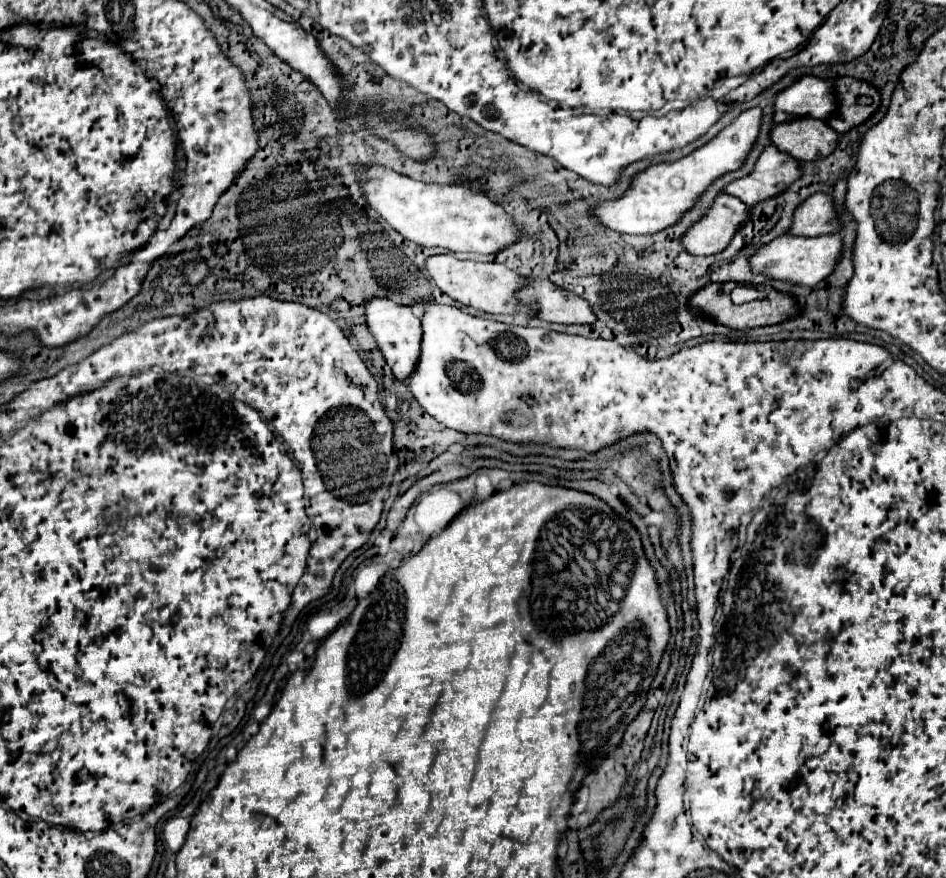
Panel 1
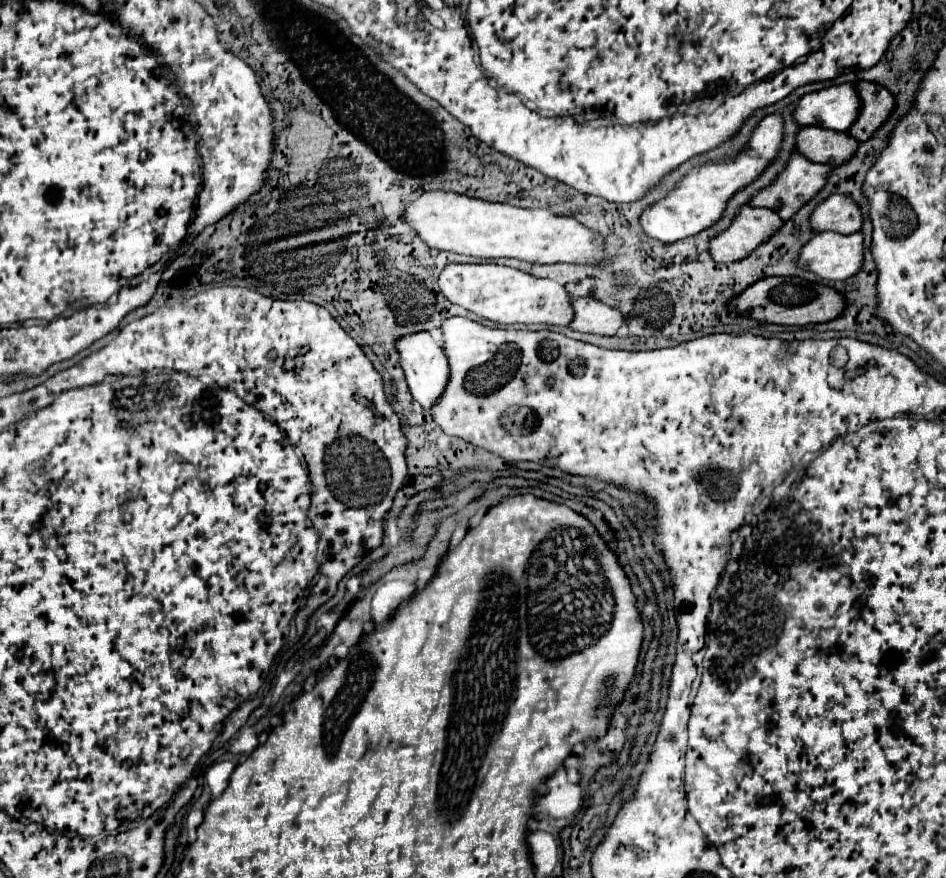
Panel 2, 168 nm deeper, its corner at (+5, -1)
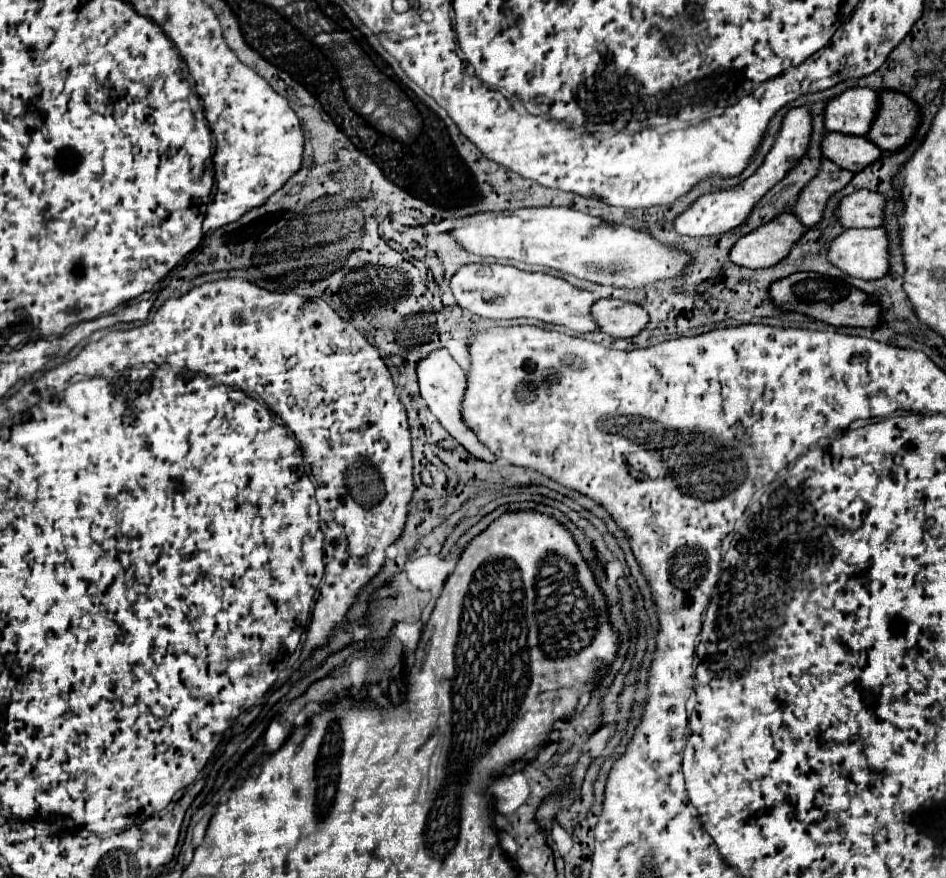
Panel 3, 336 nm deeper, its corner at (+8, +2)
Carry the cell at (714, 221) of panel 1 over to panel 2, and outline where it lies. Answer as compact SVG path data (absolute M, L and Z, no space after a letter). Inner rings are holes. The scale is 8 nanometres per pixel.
M744 204L732 218L730 226L710 240L710 254L716 262L742 260L758 244L762 244L764 238L768 238L768 234L774 234L780 228L780 224L782 220L776 216L776 212Z

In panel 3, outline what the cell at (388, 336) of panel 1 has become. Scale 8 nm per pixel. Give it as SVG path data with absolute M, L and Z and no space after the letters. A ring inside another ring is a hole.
M437 349L433 353L429 353L429 357L421 359L417 363L417 377L419 377L419 387L421 387L421 397L425 399L427 407L431 409L431 413L439 419L439 423L477 459L493 463L497 461L497 457L483 445L479 443L477 435L473 435L473 431L469 431L469 427L465 427L463 419L461 419L461 401L465 395L465 383L467 383L467 375L463 373L463 369L459 367L459 363L449 355L447 349Z

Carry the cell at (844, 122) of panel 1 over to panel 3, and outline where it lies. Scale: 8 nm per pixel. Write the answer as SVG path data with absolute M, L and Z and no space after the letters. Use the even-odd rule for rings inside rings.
M883 91L881 107L867 139L883 151L899 151L911 141L919 123L917 103L897 91Z

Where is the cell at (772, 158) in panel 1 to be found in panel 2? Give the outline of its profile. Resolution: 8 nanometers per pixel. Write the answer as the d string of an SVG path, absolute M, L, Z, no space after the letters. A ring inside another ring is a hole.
M792 152L792 154L790 154L790 160L786 162L784 170L776 176L776 180L774 180L770 186L766 186L764 190L756 192L756 194L748 200L748 204L754 206L754 208L756 208L756 206L770 208L770 210L774 210L782 220L788 220L802 204L806 204L806 202L826 184L828 172L830 172L830 166L828 166L828 164L816 164L816 162L806 160L802 154Z

